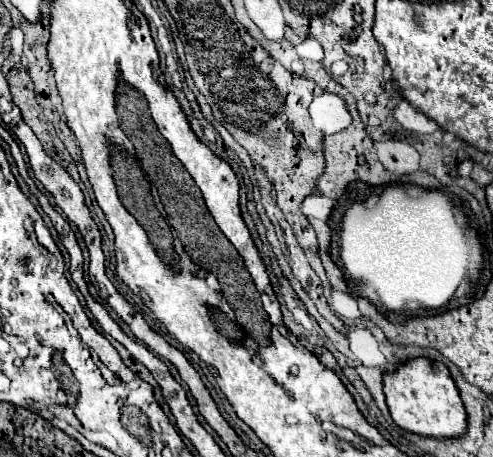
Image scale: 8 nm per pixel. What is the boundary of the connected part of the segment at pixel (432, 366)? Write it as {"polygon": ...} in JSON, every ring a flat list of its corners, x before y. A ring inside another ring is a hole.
{"polygon":[[412,358,400,362,392,372,384,372,384,394,392,420,408,430,432,438,454,438,466,432,466,410,458,388,442,362]]}

